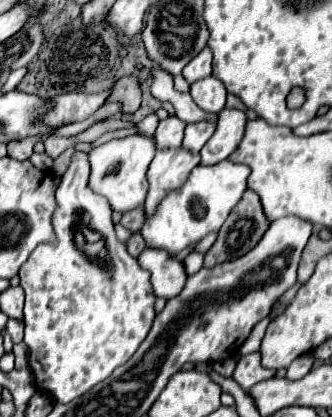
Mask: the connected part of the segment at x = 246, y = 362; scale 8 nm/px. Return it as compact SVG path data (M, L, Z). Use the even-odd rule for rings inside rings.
M256 351L256 353L244 355L244 357L238 361L232 377L234 377L234 381L240 383L242 389L250 389L250 387L254 387L256 383L260 383L260 381L264 381L264 379L270 379L270 377L274 377L274 375L276 375L276 369L266 369L266 367L262 367L262 363L260 363L260 353Z

